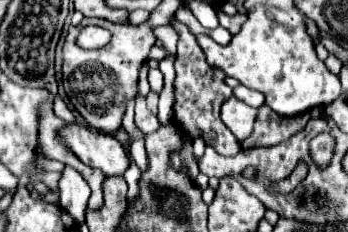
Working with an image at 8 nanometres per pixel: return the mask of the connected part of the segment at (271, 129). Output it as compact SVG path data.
M262 105L258 109L254 131L248 139L242 141L242 147L254 147L254 145L278 145L286 139L290 139L294 133L302 131L310 119L310 111L306 115L298 115L296 119L282 119L276 111L270 111L270 107Z

